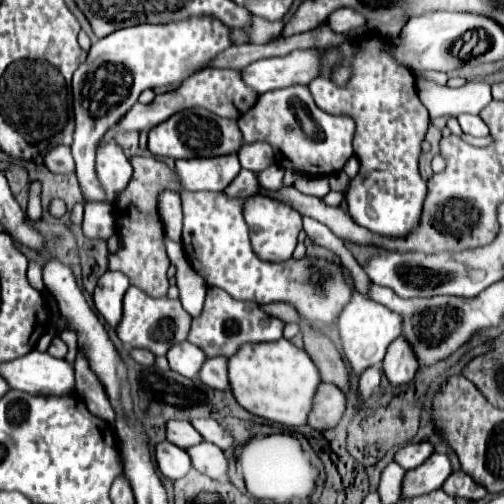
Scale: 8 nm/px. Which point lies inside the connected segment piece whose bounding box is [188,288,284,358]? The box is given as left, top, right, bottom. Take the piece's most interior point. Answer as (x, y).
(224, 323)

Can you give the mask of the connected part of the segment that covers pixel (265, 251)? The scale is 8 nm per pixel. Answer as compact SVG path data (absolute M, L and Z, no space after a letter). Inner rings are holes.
M256 194L256 196L244 200L244 218L250 228L252 250L256 252L256 256L260 256L262 260L268 260L268 262L284 262L284 260L292 258L292 252L296 248L296 238L302 230L302 216L296 210L292 210L290 206L286 206L278 200Z

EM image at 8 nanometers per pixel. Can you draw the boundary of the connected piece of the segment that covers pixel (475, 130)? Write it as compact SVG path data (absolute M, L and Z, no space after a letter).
M460 114L458 116L458 122L462 126L462 130L466 134L472 134L472 136L488 136L488 126L484 124L484 120L480 116L472 116L472 114Z

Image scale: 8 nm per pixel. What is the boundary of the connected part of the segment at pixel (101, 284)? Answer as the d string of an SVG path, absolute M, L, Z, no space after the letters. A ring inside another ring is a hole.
M106 272L100 276L96 292L92 294L96 310L104 316L104 320L116 328L122 318L122 298L128 290L128 278L120 272Z

